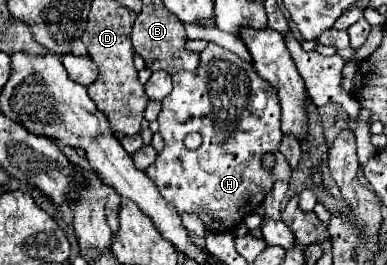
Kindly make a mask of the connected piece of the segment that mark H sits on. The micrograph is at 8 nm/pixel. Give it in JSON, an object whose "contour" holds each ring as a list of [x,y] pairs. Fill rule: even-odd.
{"contour":[[[208,41],[206,49],[200,53],[200,65],[194,73],[174,73],[174,89],[162,99],[162,111],[158,115],[160,135],[164,139],[164,149],[156,161],[146,169],[146,175],[156,183],[160,195],[176,207],[176,211],[198,215],[208,229],[208,233],[232,233],[256,207],[260,207],[270,193],[276,179],[290,181],[292,169],[286,165],[286,157],[278,151],[282,131],[280,131],[280,101],[276,89],[258,77],[252,63],[240,59],[238,55],[222,49],[220,45]],[[188,133],[200,133],[202,145],[196,151],[184,147],[184,137]],[[264,153],[276,155],[274,173],[266,173],[260,159]]]}

